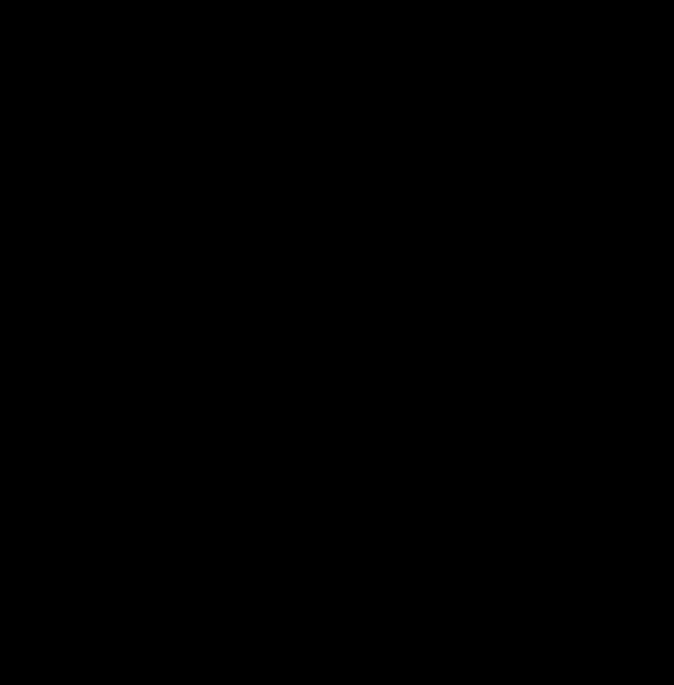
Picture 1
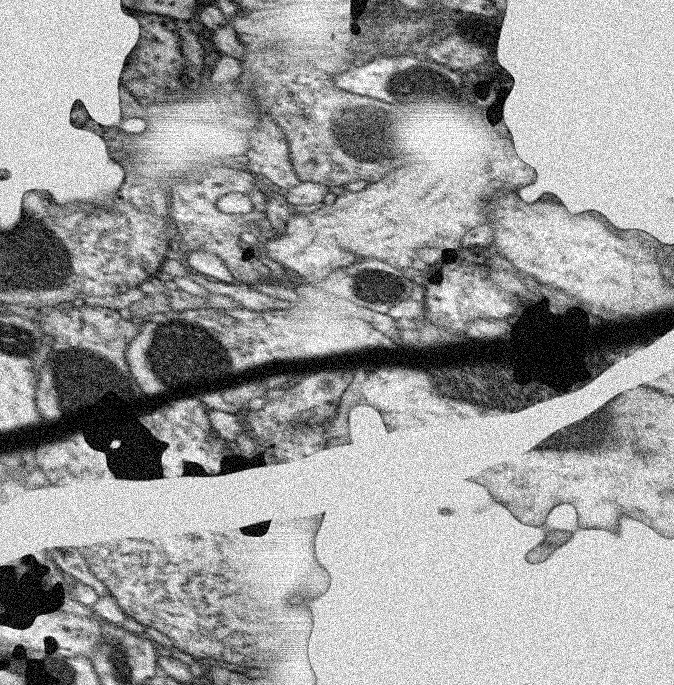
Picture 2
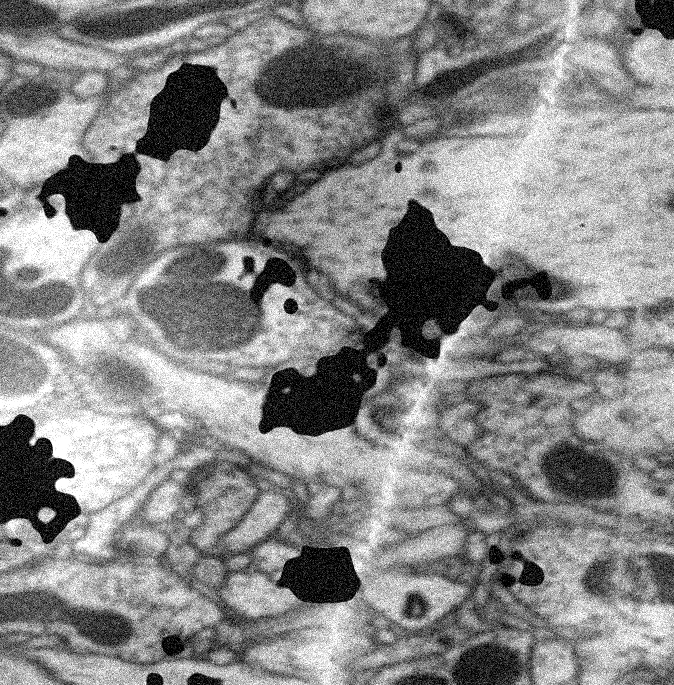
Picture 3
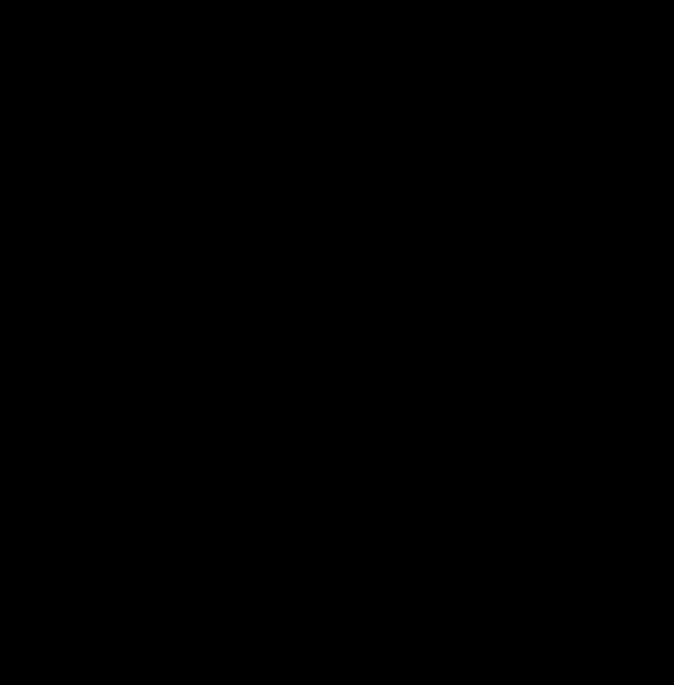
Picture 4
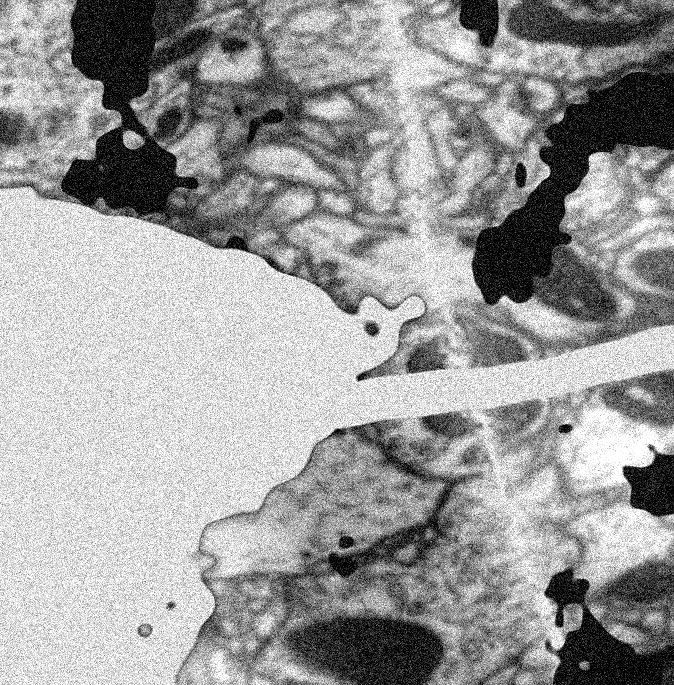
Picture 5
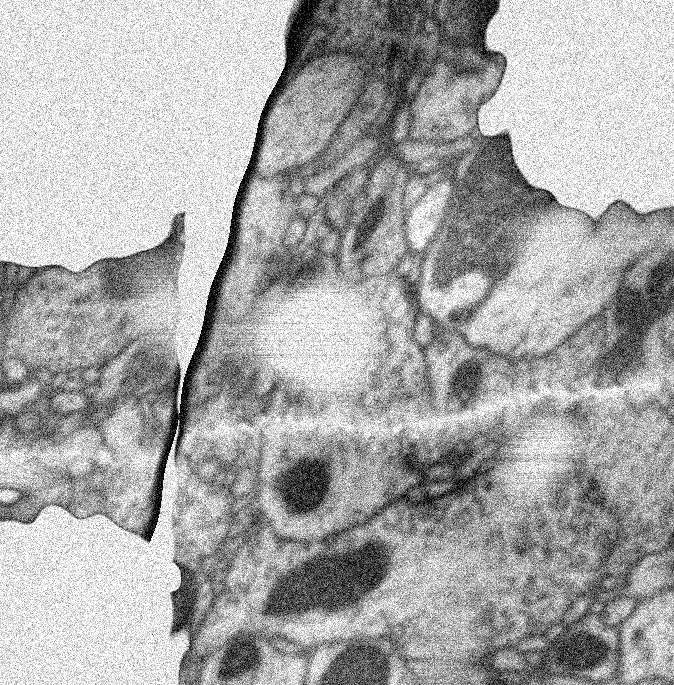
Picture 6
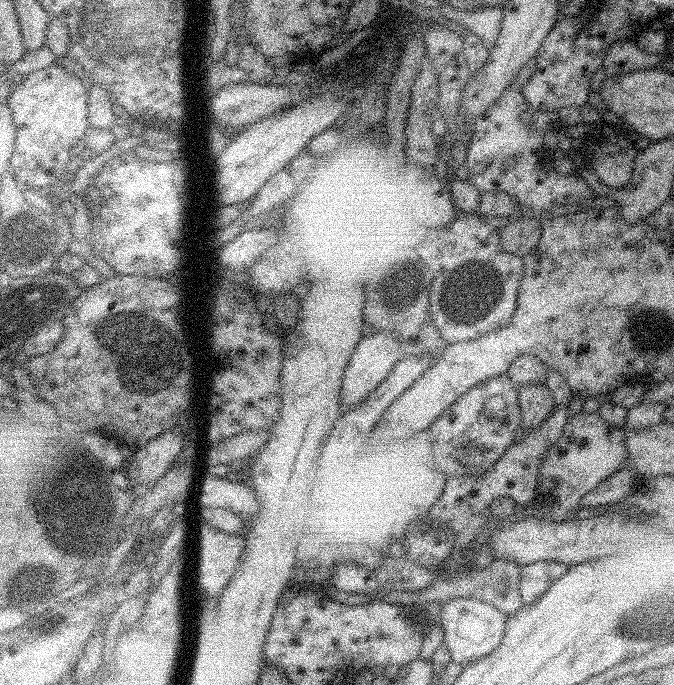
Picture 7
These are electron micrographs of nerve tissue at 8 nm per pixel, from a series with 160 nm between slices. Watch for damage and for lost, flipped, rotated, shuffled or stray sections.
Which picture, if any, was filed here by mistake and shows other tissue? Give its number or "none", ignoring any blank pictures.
7

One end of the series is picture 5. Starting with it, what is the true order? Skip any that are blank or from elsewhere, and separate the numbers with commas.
5, 3, 2, 6

